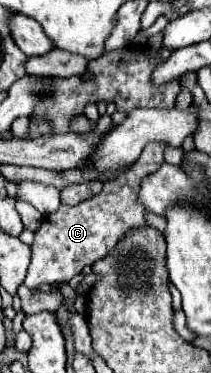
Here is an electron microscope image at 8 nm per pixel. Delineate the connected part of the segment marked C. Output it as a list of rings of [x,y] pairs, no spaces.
[[[150,142],[144,146],[138,162],[134,162],[128,170],[118,174],[112,180],[106,180],[100,194],[84,200],[76,206],[60,204],[60,208],[48,214],[42,220],[42,226],[36,230],[36,238],[32,242],[32,262],[28,266],[28,276],[24,284],[28,288],[36,288],[40,284],[68,282],[72,276],[80,274],[84,266],[92,266],[102,260],[130,228],[146,226],[146,206],[140,202],[140,182],[158,170],[164,162],[164,144]]]

